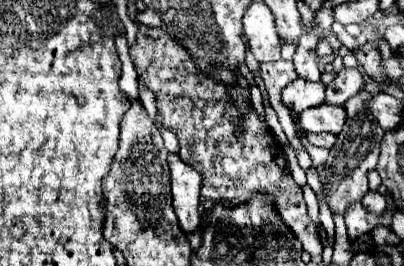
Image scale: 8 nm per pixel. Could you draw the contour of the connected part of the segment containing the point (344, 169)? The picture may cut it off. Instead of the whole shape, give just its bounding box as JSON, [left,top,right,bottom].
[322,90,384,216]

